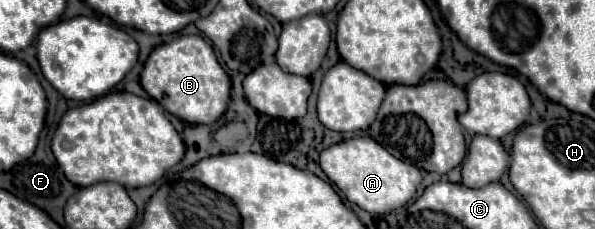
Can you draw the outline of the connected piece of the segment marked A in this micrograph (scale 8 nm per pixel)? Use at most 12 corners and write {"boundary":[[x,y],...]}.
{"boundary":[[372,137],[324,149],[320,167],[368,213],[406,205],[422,181]]}

